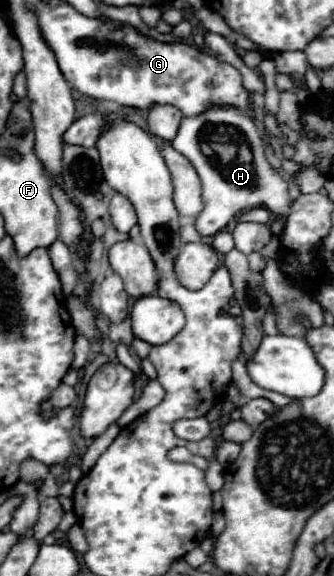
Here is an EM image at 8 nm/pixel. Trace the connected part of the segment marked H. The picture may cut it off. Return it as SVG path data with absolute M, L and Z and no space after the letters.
M223 106L211 108L197 118L183 118L171 146L193 164L203 184L205 208L195 218L195 228L201 236L217 234L235 218L235 214L261 204L275 216L289 216L291 204L287 182L267 162L261 134L257 132L253 118L241 110Z

